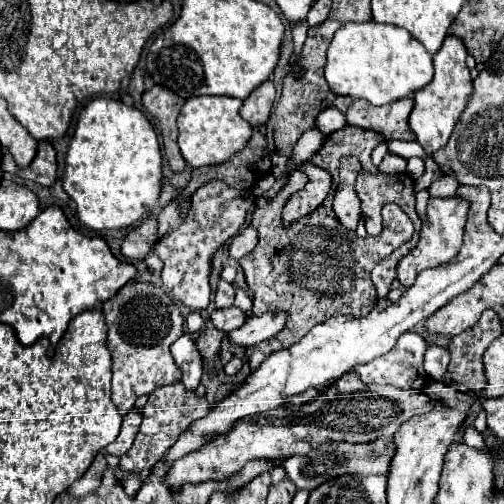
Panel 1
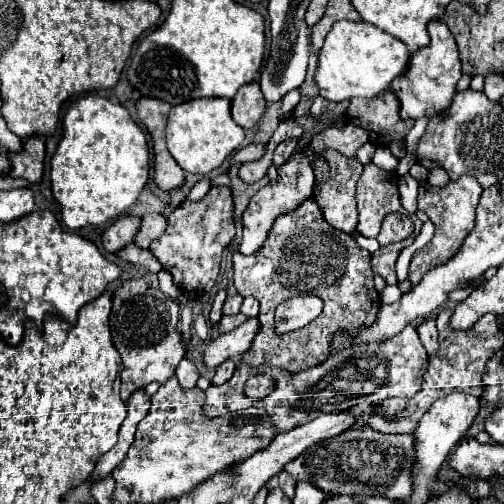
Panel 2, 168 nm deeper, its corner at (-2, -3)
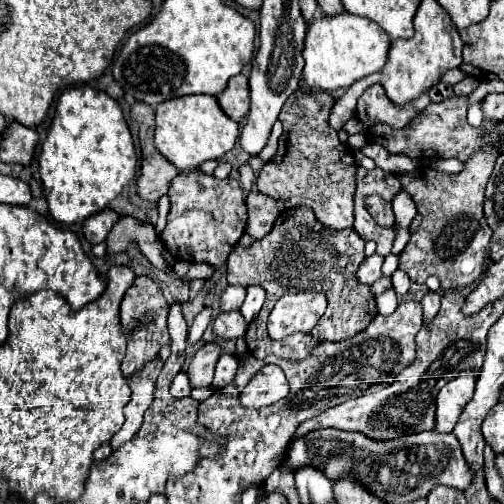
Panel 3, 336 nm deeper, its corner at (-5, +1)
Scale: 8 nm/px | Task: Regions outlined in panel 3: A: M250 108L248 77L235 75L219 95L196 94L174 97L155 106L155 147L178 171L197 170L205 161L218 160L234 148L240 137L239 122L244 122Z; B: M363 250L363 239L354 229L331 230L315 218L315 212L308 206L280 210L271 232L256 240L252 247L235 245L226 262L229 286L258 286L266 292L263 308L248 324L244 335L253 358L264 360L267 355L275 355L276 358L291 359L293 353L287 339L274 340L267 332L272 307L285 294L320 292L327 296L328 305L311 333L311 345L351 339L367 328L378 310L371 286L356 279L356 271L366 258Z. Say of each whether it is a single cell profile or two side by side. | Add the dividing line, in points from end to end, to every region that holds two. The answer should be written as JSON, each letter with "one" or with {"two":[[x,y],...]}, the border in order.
{"A":{"two":[[216,96],[216,101],[221,108],[238,122]]},"B":"one"}

